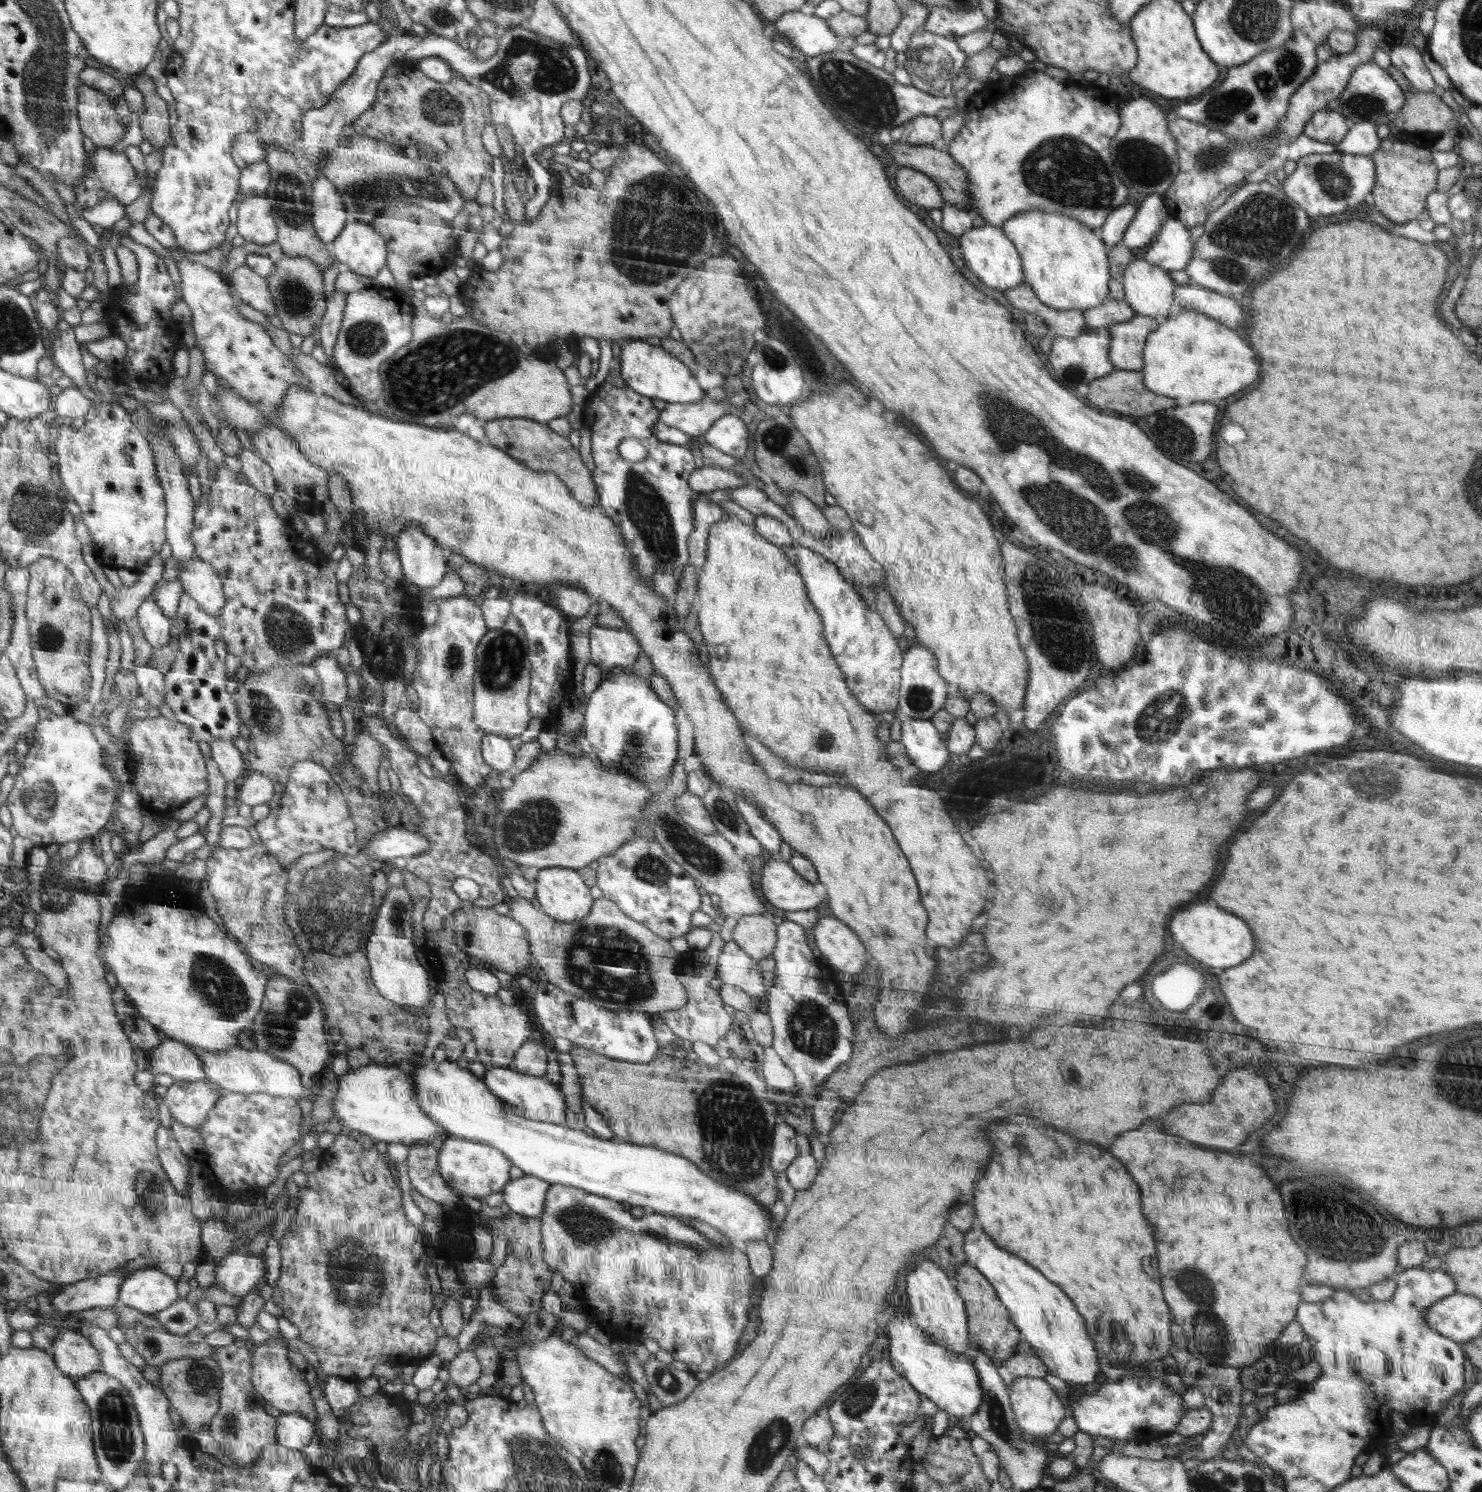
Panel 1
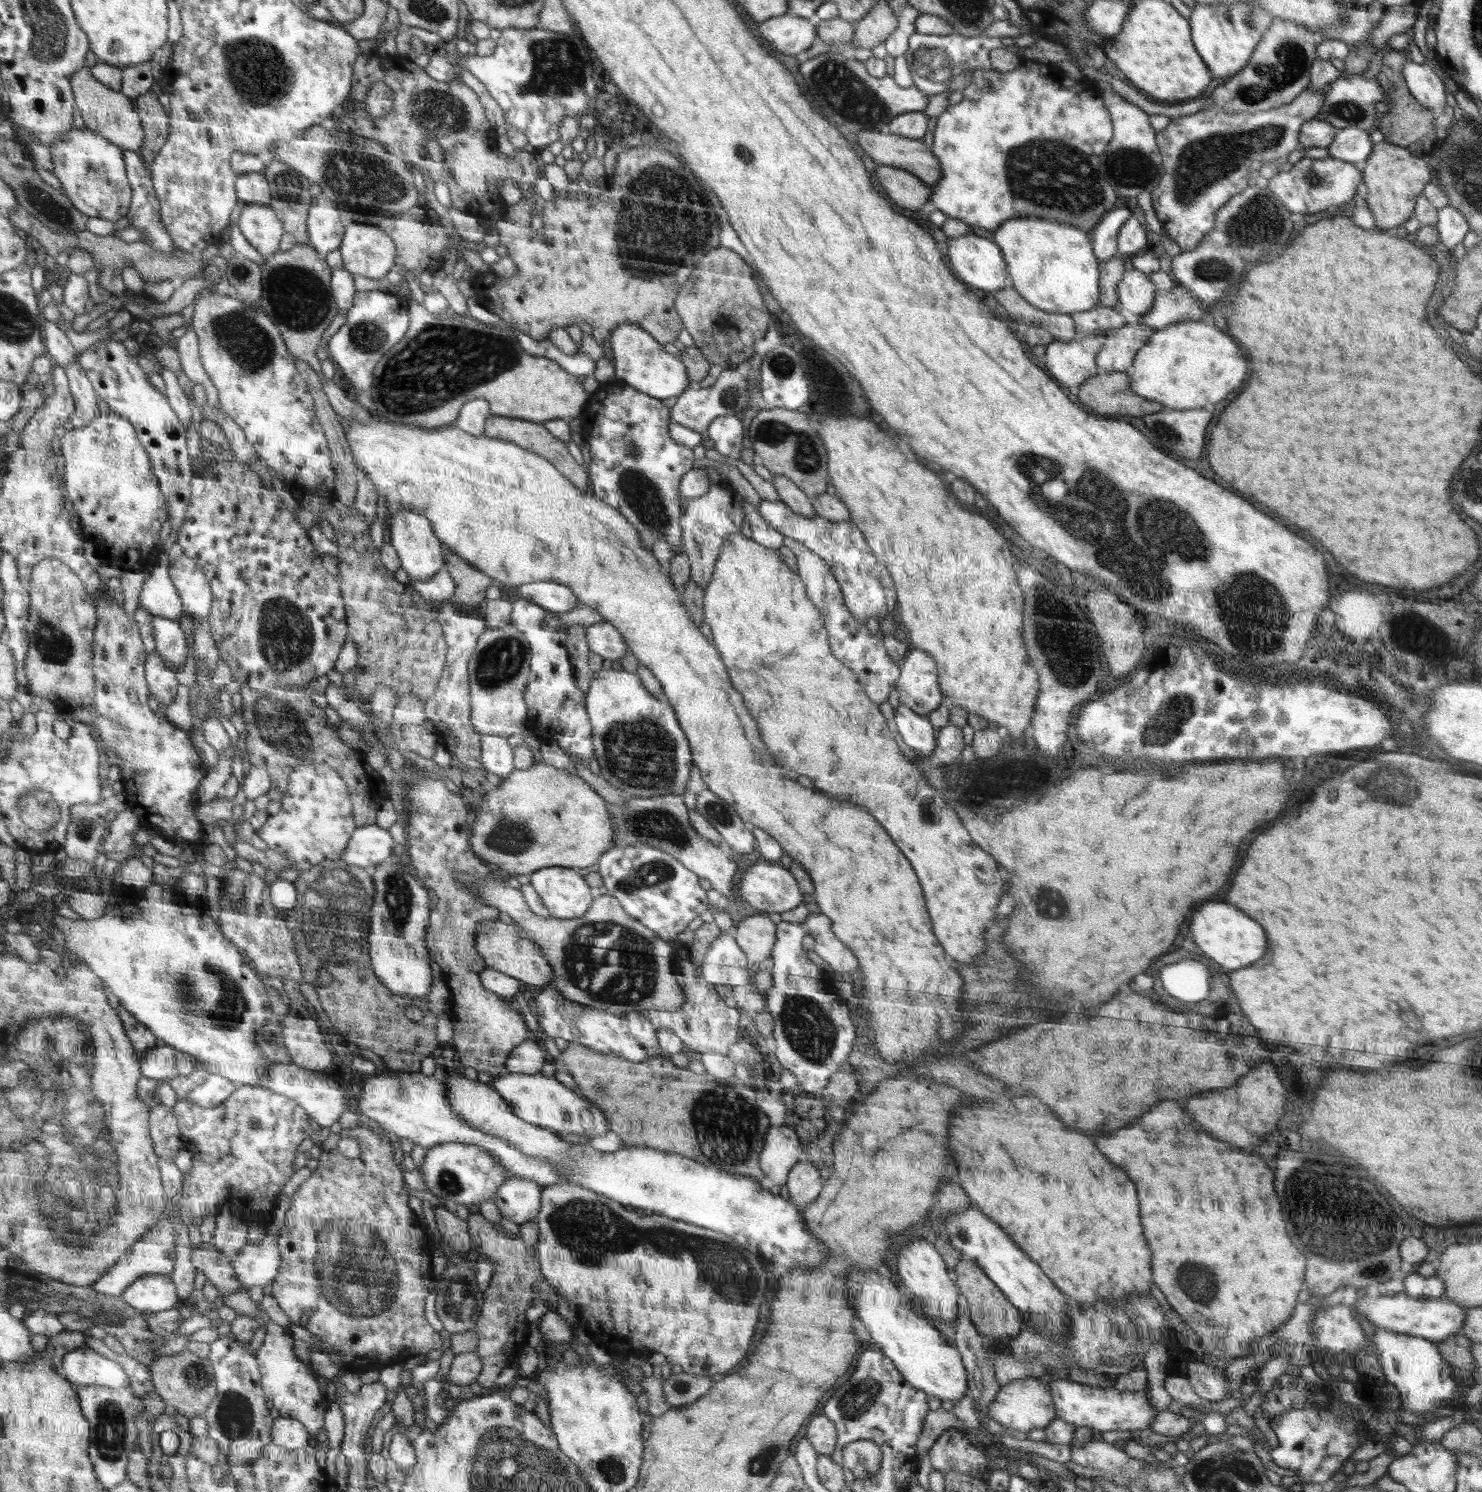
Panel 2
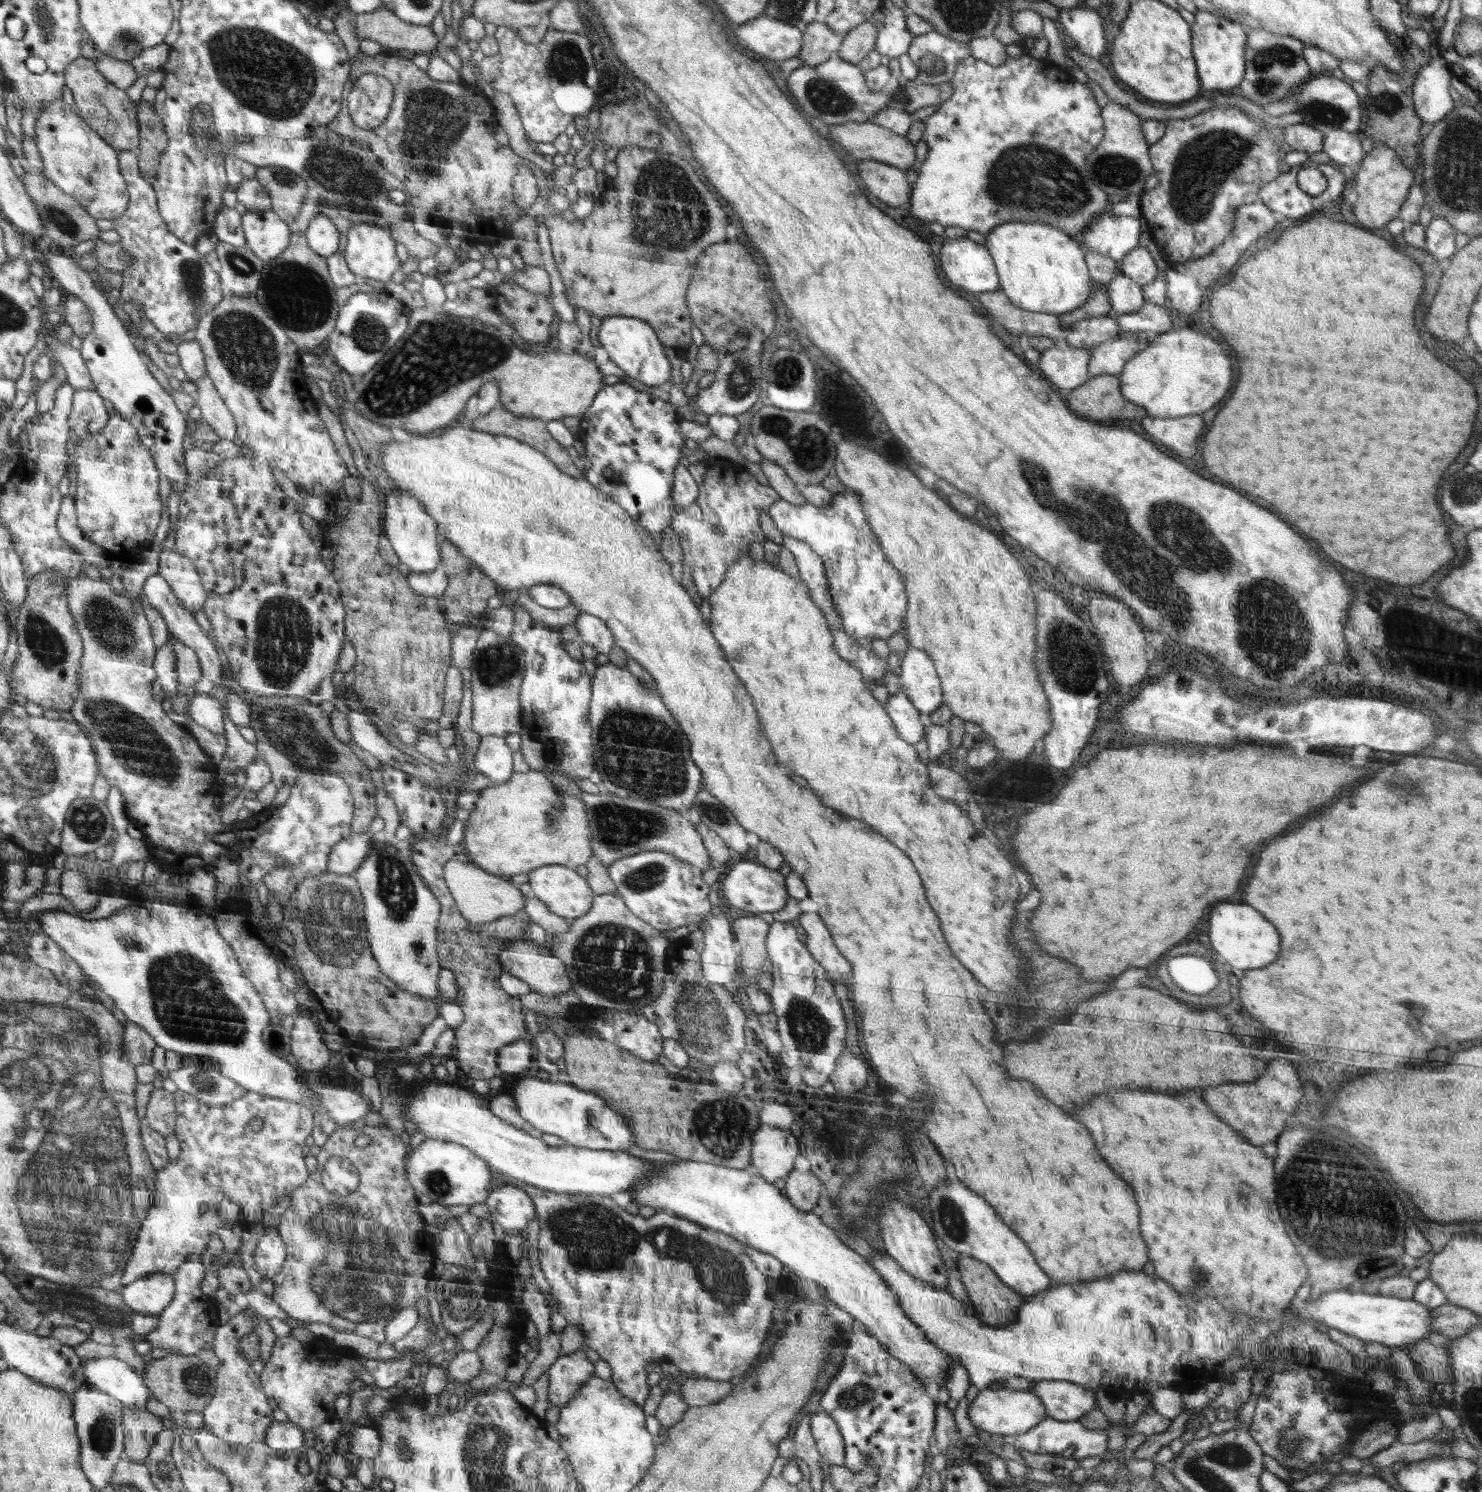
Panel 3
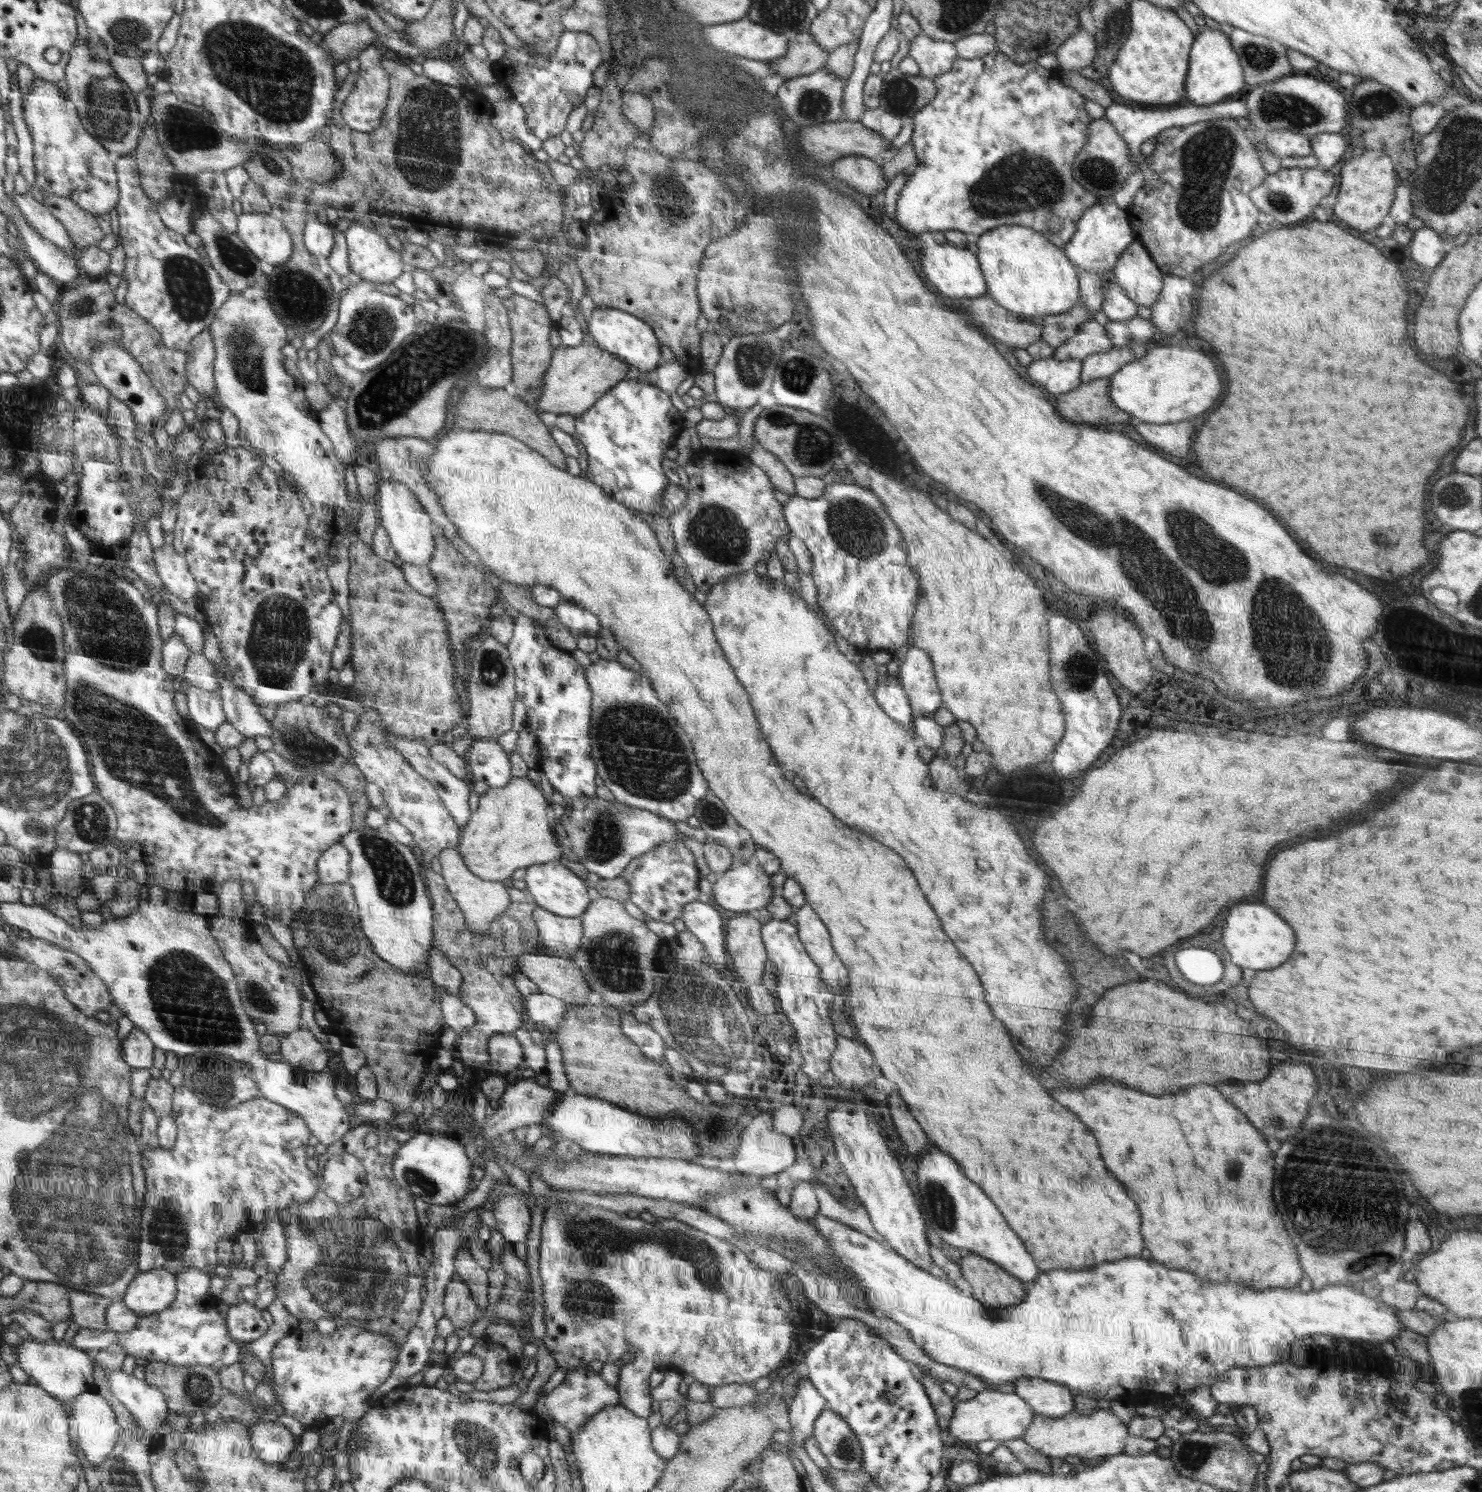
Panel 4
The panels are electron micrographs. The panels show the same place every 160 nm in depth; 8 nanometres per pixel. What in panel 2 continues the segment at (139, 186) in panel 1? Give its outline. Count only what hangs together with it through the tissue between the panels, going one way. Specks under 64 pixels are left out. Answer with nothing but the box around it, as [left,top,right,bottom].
[51,128,135,222]

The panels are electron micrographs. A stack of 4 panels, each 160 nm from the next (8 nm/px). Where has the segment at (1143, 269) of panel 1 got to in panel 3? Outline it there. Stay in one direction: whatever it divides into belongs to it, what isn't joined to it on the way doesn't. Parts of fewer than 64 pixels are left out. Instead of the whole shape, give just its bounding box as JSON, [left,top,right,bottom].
[1107,273,1146,315]

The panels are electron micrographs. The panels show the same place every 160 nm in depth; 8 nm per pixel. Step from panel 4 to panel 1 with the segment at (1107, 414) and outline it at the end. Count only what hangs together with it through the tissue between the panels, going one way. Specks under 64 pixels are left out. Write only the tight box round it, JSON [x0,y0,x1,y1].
[1088,370,1177,416]

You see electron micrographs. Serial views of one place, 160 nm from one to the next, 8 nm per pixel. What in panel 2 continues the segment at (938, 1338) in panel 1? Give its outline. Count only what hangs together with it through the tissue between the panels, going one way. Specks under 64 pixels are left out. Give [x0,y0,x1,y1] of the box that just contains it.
[896,1239,958,1324]

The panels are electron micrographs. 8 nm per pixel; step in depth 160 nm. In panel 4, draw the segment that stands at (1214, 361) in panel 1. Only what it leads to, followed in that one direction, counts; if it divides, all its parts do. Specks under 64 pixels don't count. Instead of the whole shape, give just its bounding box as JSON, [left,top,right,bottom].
[1109,338,1224,424]

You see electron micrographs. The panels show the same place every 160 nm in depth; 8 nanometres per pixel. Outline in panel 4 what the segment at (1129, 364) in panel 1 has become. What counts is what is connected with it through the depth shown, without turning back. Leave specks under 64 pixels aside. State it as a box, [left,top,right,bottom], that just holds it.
[1082,344,1147,382]

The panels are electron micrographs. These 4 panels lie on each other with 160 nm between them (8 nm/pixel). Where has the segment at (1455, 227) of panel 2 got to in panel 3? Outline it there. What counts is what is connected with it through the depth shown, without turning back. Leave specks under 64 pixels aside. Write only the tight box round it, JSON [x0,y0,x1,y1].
[1423,217,1458,261]

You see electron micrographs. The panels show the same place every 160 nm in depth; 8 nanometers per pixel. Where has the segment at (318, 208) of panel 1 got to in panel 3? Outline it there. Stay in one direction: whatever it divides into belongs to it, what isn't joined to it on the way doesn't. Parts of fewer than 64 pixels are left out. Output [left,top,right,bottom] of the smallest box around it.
[303,212,340,257]

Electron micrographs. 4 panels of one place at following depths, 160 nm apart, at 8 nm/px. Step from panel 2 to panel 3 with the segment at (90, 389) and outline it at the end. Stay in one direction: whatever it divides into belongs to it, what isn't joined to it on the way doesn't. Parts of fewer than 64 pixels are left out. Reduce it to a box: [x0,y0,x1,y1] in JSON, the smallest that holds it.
[70,390,111,439]

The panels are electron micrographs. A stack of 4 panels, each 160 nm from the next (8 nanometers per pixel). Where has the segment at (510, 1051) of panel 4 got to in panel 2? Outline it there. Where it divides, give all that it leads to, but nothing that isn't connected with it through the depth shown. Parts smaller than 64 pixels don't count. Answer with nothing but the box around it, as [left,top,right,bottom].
[505,1041,546,1073]

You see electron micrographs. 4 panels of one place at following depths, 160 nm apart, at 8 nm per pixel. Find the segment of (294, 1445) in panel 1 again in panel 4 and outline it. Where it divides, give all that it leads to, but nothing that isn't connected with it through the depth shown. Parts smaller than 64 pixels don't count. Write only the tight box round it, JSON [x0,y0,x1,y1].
[249,1420,294,1464]

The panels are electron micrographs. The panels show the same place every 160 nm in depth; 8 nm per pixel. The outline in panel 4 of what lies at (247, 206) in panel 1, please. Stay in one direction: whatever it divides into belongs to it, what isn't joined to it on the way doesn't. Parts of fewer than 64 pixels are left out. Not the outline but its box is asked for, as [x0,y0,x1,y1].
[236,212,292,266]

